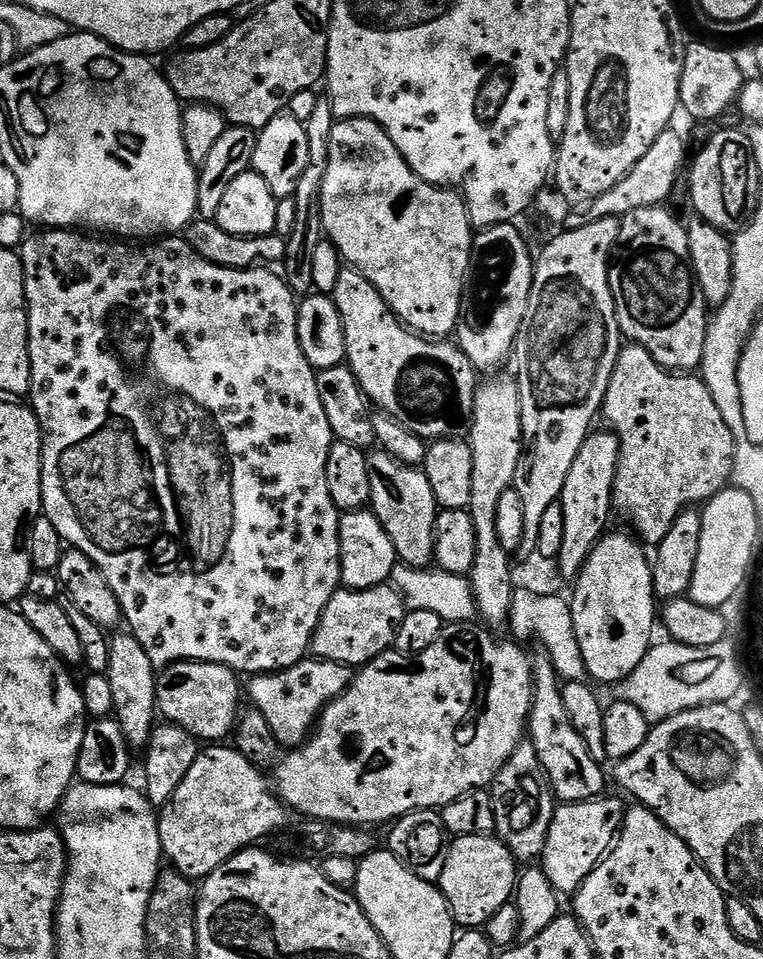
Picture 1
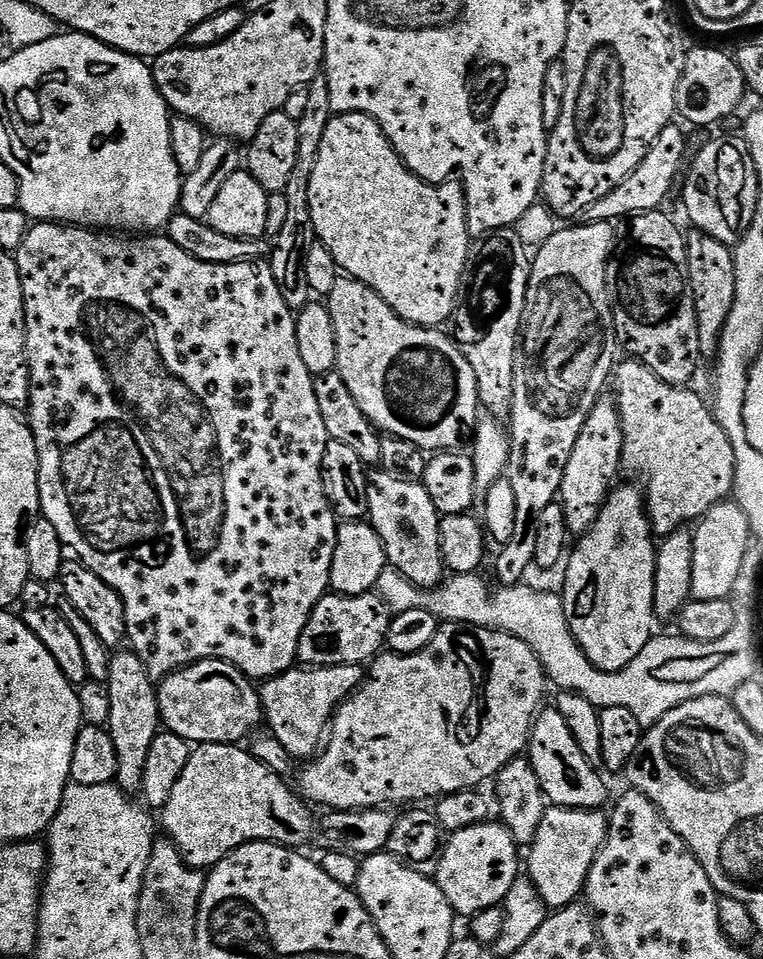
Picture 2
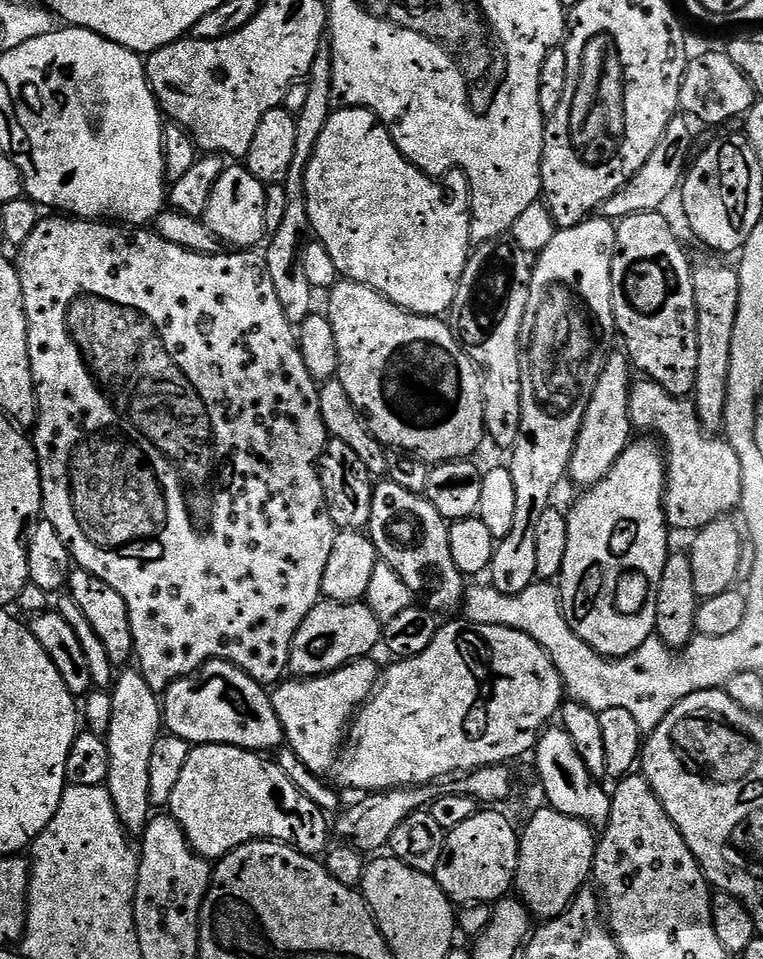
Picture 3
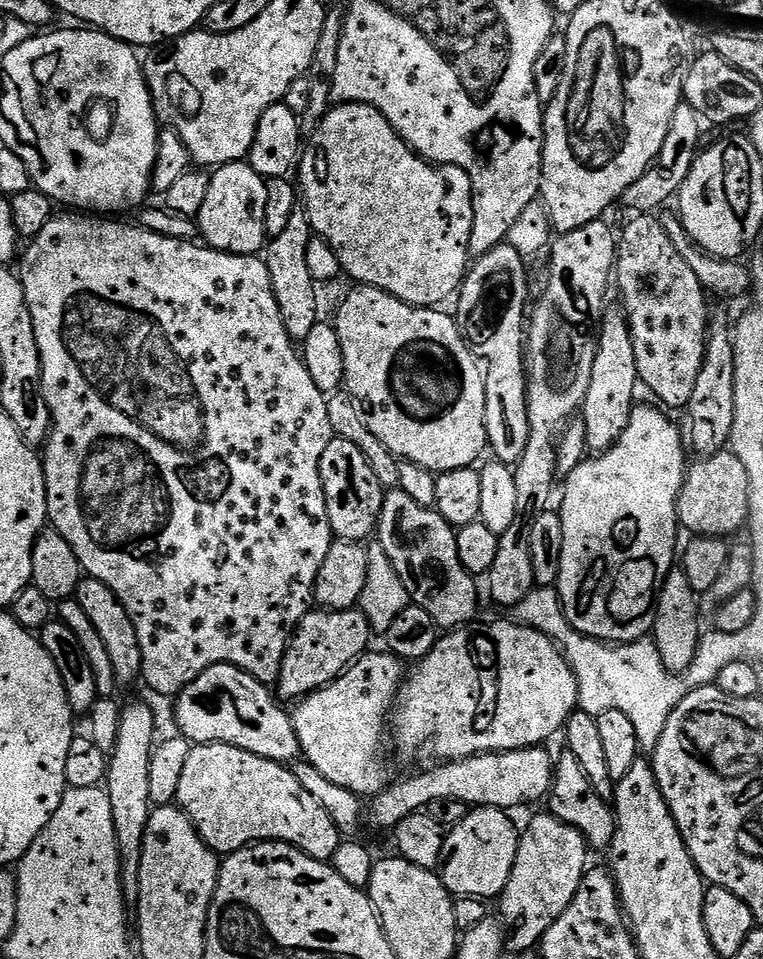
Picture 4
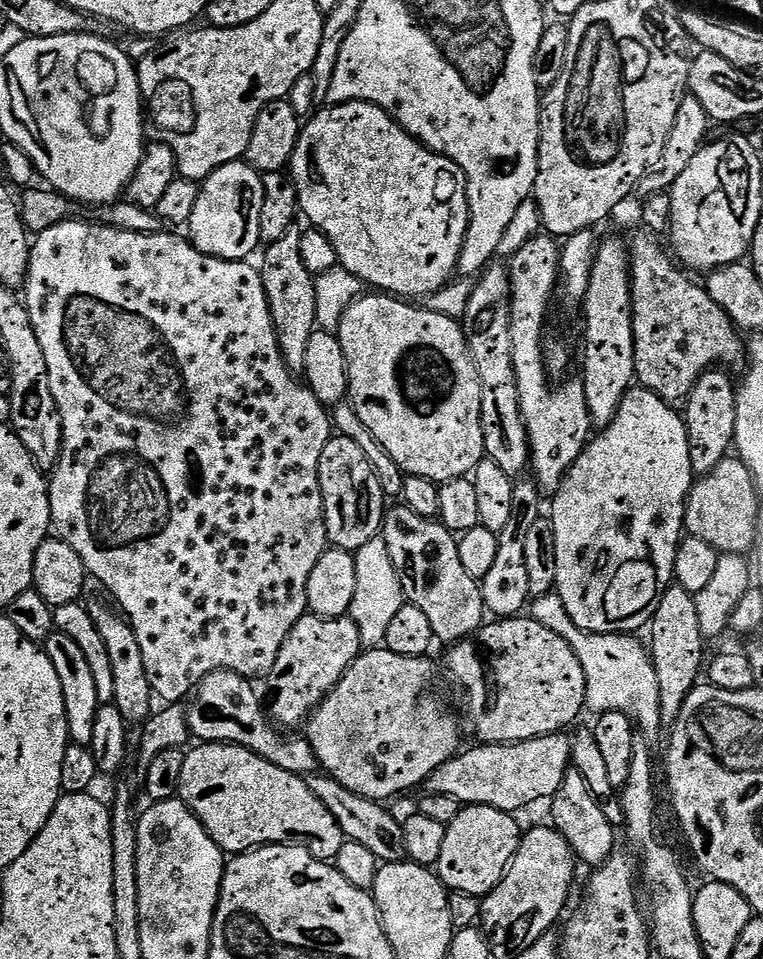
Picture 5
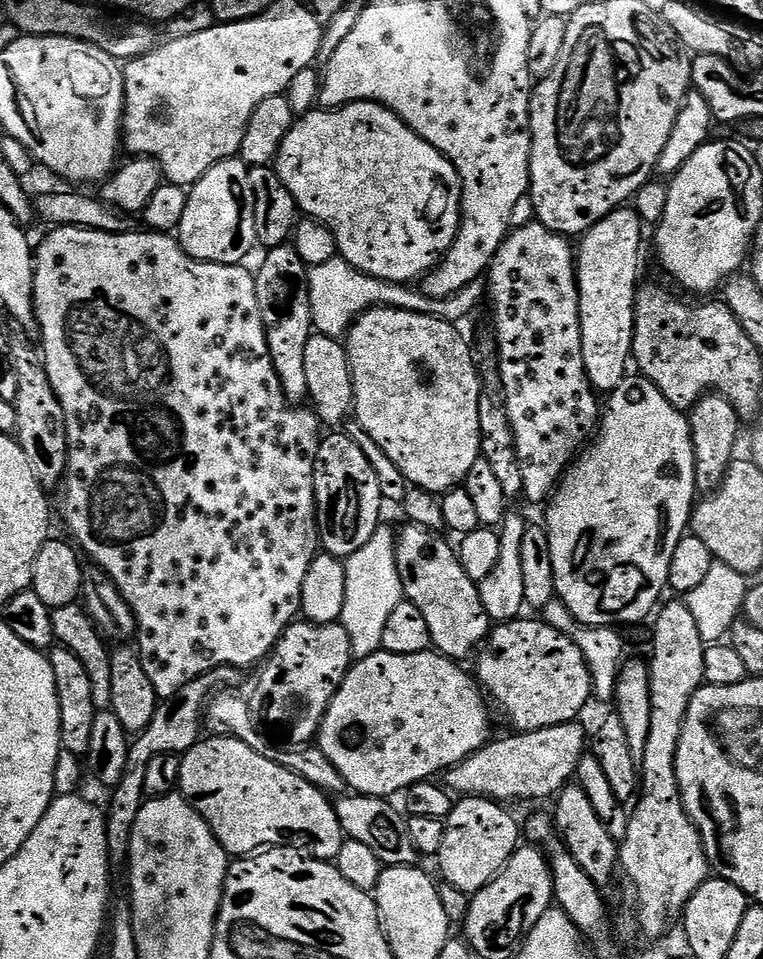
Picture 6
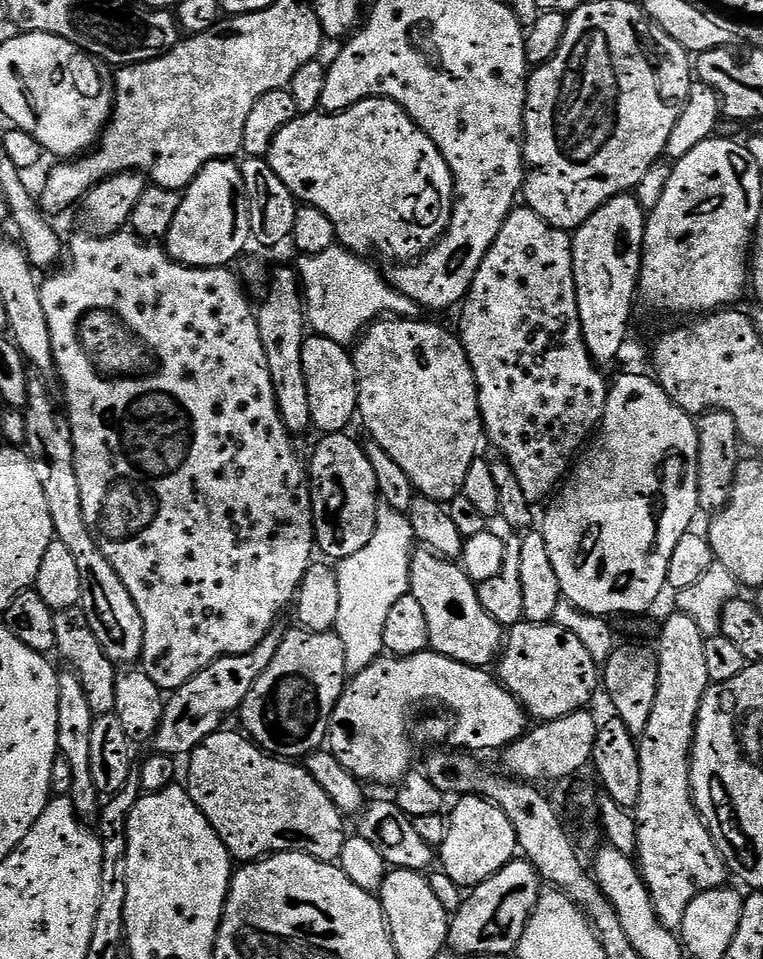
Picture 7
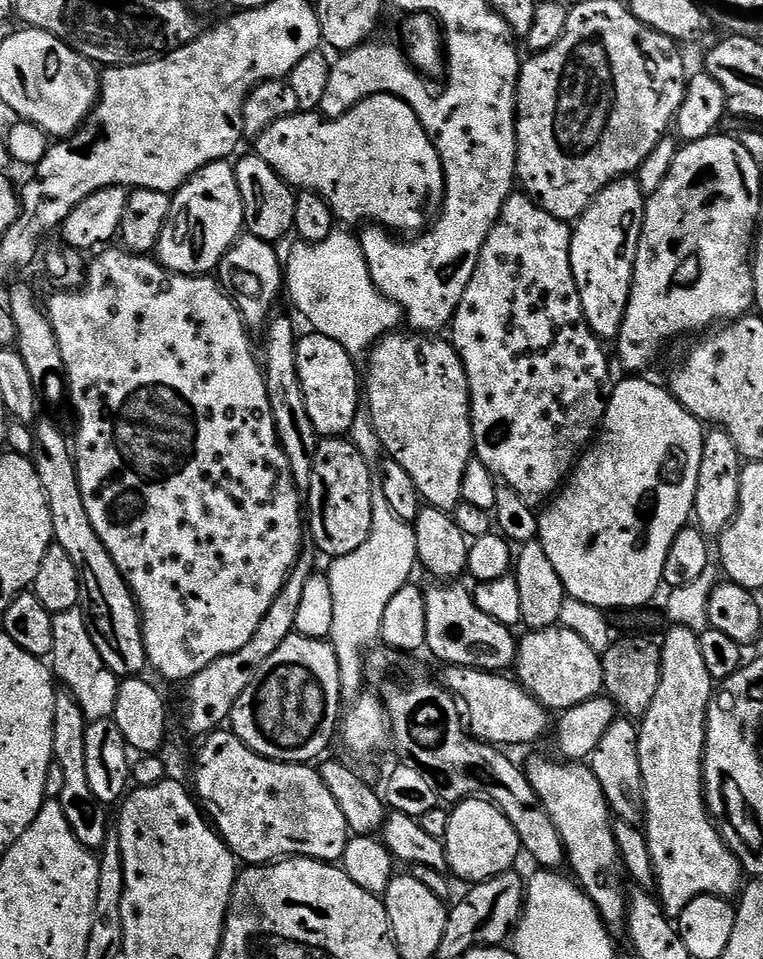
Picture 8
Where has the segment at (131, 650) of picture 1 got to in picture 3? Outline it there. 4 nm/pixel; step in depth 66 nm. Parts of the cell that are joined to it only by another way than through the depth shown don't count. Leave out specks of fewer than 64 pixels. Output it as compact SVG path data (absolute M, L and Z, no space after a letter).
M139 670L124 672L115 677L110 689L114 714L110 718L110 730L107 734L110 770L106 787L114 802L114 810L122 822L129 837L143 837L148 821L154 812L150 798L150 758L154 751L154 742L162 735L164 714L161 697L142 678Z

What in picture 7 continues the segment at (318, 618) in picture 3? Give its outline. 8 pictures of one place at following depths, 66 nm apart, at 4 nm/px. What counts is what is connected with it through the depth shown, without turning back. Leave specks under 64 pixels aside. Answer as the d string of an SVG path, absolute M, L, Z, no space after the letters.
M285 631L282 646L278 646L278 654L274 654L274 662L270 662L270 666L266 666L262 673L262 678L254 682L254 690L246 694L238 713L238 719L244 723L243 731L252 743L277 758L306 758L325 747L334 706L338 706L349 675L346 670L346 650L342 650L342 638L338 638L335 631L295 631Z

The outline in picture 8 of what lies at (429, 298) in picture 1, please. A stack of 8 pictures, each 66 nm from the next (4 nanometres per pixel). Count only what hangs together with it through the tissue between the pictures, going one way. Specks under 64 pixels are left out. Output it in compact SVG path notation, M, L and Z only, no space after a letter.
M378 94L366 98L361 104L351 108L345 116L339 116L337 120L329 120L327 116L319 111L298 111L292 116L278 118L278 122L274 122L274 126L270 126L270 130L266 130L261 136L255 137L254 144L256 144L256 148L254 148L255 155L262 157L289 186L296 190L313 192L316 196L321 196L331 206L333 216L341 225L379 226L388 229L393 234L423 234L428 231L430 225L439 217L443 209L444 167L440 161L438 150L433 146L432 140L426 134L422 122L418 122L418 114L414 114L414 110L410 110L410 106L396 96Z

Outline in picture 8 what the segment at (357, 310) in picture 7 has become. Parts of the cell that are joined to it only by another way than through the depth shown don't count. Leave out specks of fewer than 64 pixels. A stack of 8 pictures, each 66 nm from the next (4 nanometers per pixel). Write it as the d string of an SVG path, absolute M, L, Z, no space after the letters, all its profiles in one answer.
M333 230L330 238L322 238L322 242L317 244L297 243L297 248L293 250L289 256L286 256L286 292L287 295L292 295L292 300L296 303L296 308L309 320L311 331L318 334L326 334L326 338L334 338L334 342L338 342L338 346L342 346L342 350L346 350L346 354L350 354L353 360L360 362L371 353L372 349L384 339L385 336L395 333L396 328L405 319L404 309L396 305L393 300L386 298L378 290L378 286L374 286L374 278L370 278L370 266L366 266L366 258L362 254L362 246L359 239L355 235L351 236L351 231L348 230Z

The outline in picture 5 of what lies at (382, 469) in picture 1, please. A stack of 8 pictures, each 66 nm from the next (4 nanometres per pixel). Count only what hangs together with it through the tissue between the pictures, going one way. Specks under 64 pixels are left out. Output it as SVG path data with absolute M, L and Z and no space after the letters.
M407 506L399 507L387 509L382 535L390 550L390 562L394 562L398 582L402 582L405 601L424 611L430 627L434 629L437 641L445 640L445 645L451 646L457 640L467 640L468 637L475 636L485 623L486 609L478 581L470 578L470 574L466 574L462 558L458 558L457 537L446 525L440 523L439 519L427 520L422 518L422 514L414 514L414 510L410 510Z

